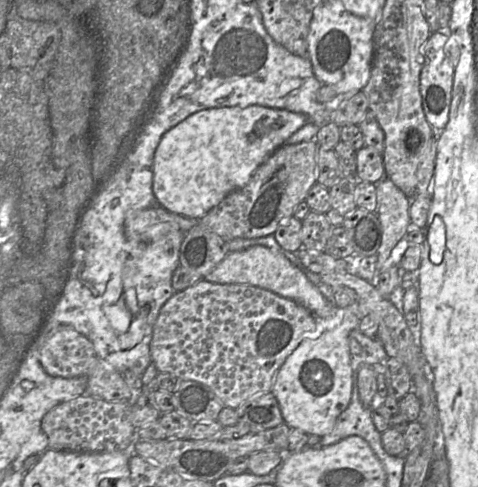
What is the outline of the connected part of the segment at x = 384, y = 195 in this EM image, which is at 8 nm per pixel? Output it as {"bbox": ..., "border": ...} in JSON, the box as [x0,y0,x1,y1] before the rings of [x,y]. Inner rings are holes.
{"bbox":[374,177,412,281],"border":[[[384,177],[376,185],[376,215],[381,225],[381,243],[377,251],[374,281],[377,281],[383,263],[389,258],[391,250],[397,242],[407,234],[410,224],[409,207],[412,198],[407,197],[390,179]]]}

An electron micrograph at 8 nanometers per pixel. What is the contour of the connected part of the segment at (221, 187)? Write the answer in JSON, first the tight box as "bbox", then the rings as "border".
{"bbox":[153,105,319,218],"border":[[[259,105],[199,111],[169,130],[156,149],[153,163],[153,193],[157,205],[188,218],[203,218],[228,194],[246,186],[257,168],[278,148],[284,144],[294,145],[313,141],[319,129],[317,125],[311,125],[304,114]]]}

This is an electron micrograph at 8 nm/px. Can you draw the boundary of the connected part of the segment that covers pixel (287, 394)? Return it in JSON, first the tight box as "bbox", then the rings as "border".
{"bbox":[271,301,366,434],"border":[[[357,301],[345,307],[344,318],[332,330],[306,336],[278,369],[271,392],[278,401],[284,422],[306,434],[329,434],[338,416],[347,408],[352,393],[351,353],[348,338],[366,315]]]}

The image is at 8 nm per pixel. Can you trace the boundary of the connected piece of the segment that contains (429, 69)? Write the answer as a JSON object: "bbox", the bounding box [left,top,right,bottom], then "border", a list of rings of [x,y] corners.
{"bbox":[420,32,455,131],"border":[[[434,32],[424,46],[420,94],[425,117],[434,131],[442,131],[448,121],[455,68],[445,54],[449,37]]]}

